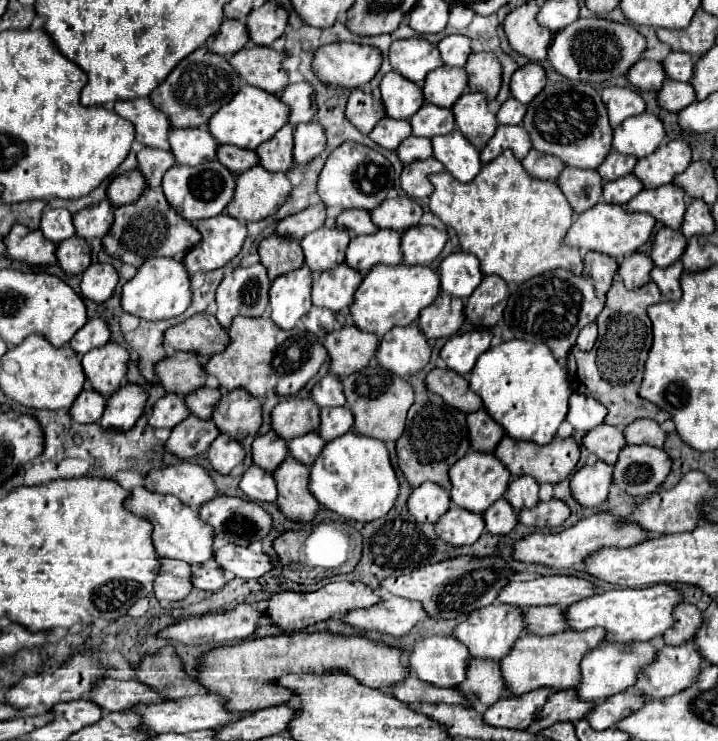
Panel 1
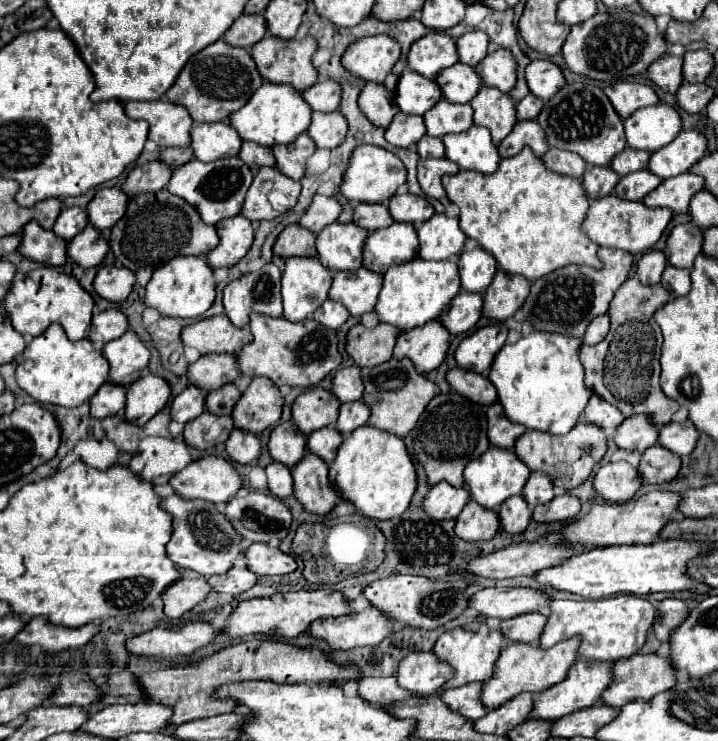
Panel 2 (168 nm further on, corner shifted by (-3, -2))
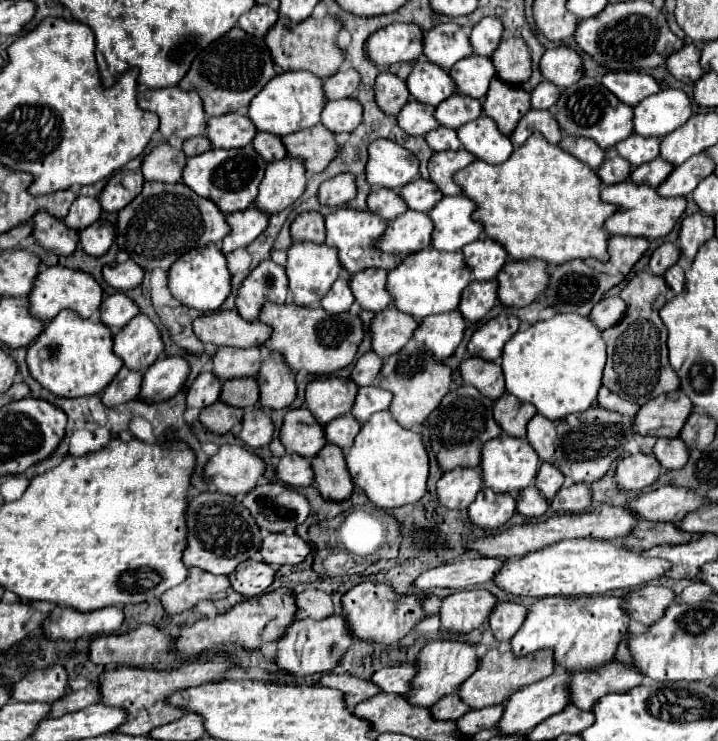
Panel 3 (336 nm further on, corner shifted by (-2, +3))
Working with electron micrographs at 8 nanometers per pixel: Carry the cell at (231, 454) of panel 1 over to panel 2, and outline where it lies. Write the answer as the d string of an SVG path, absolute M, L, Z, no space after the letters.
M234 428L226 442L228 456L240 464L254 464L256 458L260 456L260 450L262 450L260 438L256 434L240 430L240 428Z

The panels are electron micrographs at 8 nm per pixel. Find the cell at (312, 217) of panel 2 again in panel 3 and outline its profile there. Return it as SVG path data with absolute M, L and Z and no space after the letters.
M345 173L337 175L319 187L319 203L325 207L343 207L355 197L355 177Z

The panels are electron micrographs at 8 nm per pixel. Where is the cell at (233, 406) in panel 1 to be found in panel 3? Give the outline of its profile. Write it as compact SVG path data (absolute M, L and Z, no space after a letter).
M273 353L267 355L255 381L259 385L259 409L275 411L293 403L297 393L295 373L285 369L281 357L273 357Z

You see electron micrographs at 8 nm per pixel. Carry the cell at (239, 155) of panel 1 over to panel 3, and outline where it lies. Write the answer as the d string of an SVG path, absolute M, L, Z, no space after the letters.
M257 133L255 139L253 139L253 149L263 157L263 161L279 161L283 159L287 153L285 153L285 147L281 143L279 137L273 137L271 133Z

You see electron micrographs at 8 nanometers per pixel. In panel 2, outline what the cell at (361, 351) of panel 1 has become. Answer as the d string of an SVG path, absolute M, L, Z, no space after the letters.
M356 324L348 332L346 350L360 368L378 366L392 358L392 350L396 346L400 332L402 330L398 330L396 326L386 326L386 324L378 324L376 328L366 328L362 324Z

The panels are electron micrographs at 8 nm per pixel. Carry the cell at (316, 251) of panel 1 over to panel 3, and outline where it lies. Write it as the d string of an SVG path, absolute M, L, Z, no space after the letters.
M349 207L337 209L335 213L329 213L325 217L325 227L327 227L327 239L325 243L329 247L335 247L339 251L339 263L343 269L347 269L349 273L357 273L365 267L383 267L383 269L391 269L397 265L393 255L385 255L379 253L373 247L373 241L377 237L381 237L381 233L385 231L387 221L381 221L381 217L377 217L375 213L369 211L355 211Z

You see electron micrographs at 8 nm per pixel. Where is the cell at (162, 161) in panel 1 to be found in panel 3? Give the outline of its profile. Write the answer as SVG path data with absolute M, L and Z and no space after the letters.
M191 137L191 139L187 139L187 141L183 143L183 153L185 153L187 157L205 153L205 151L209 151L209 149L211 149L211 145L209 145L209 139L207 139L207 137Z

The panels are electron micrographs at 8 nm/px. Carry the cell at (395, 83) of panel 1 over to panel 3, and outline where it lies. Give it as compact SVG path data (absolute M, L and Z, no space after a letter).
M427 61L413 63L413 71L407 79L407 89L413 99L425 105L439 105L443 99L455 93L449 73Z

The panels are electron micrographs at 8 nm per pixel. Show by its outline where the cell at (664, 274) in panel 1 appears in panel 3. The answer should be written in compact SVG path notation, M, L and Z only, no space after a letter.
M679 265L669 267L663 277L665 277L665 281L667 281L667 285L669 285L669 289L671 289L673 293L679 295L679 293L685 289L685 271L683 271Z

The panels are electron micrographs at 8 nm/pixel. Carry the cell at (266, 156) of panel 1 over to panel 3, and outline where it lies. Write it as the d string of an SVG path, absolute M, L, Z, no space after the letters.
M321 123L303 131L297 131L281 139L289 157L303 159L309 175L321 173L327 163L337 155L337 143L333 133L329 133Z

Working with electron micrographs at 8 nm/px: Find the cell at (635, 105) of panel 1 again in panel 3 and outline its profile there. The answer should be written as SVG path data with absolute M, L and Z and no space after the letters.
M615 71L603 75L603 85L625 105L635 107L639 101L643 101L649 95L655 95L659 91L657 81L639 71Z

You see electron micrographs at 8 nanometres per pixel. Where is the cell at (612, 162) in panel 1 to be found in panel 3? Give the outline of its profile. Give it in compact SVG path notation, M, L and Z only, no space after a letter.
M633 133L625 141L621 141L615 149L625 161L629 161L631 167L639 167L643 163L653 161L659 155L659 139L655 139L655 137L645 139L645 137L637 137Z

